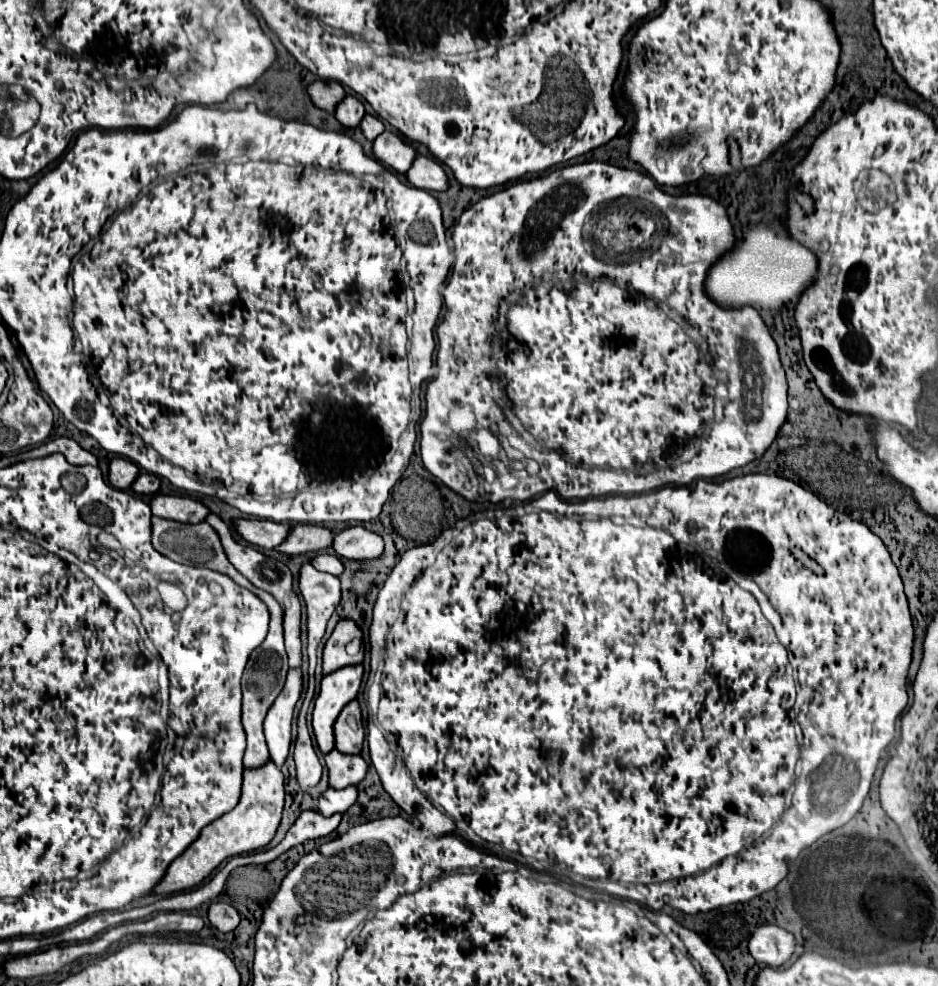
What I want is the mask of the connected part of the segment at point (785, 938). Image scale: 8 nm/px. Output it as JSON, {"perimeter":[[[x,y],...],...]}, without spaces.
{"perimeter":[[[766,924],[766,926],[756,928],[756,932],[750,938],[748,948],[756,962],[772,966],[772,968],[780,968],[794,954],[796,940],[790,932],[782,930],[780,926]]]}

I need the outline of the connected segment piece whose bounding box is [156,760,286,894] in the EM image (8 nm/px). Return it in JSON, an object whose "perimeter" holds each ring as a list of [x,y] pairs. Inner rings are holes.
{"perimeter":[[[272,760],[266,762],[266,766],[260,766],[258,770],[244,770],[242,798],[238,806],[232,812],[218,818],[216,822],[212,822],[210,826],[206,826],[200,832],[200,836],[190,844],[190,848],[170,864],[166,876],[156,888],[156,894],[174,894],[174,892],[182,892],[186,888],[198,886],[226,858],[268,846],[280,826],[284,796],[286,796],[284,774],[280,772],[278,766],[272,764]]]}

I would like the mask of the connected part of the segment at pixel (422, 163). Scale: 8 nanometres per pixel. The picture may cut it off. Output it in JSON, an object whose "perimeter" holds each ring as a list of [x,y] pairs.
{"perimeter":[[[418,156],[412,164],[412,168],[406,172],[406,176],[412,186],[422,188],[422,190],[444,192],[450,188],[444,168],[436,160],[426,158],[426,156]]]}

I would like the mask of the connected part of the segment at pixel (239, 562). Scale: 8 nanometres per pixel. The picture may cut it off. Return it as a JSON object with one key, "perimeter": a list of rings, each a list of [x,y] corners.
{"perimeter":[[[210,514],[206,518],[208,524],[214,526],[214,530],[220,534],[220,540],[224,544],[224,552],[228,554],[230,562],[256,586],[256,588],[262,588],[262,590],[268,590],[274,598],[278,598],[280,606],[284,608],[284,638],[286,638],[286,652],[288,652],[288,664],[290,668],[296,668],[300,666],[302,662],[302,640],[300,640],[300,618],[302,618],[302,606],[300,606],[300,600],[298,596],[294,594],[294,588],[292,588],[292,572],[290,568],[276,560],[276,558],[270,558],[266,554],[262,554],[260,550],[256,550],[254,546],[250,546],[248,542],[242,542],[236,538],[232,526],[228,522],[224,522],[218,514]]]}

